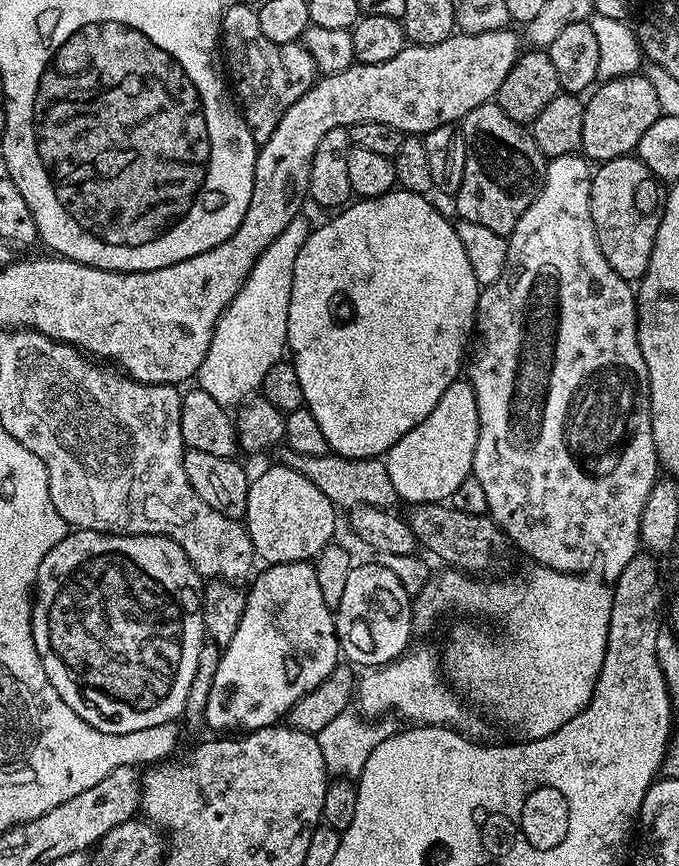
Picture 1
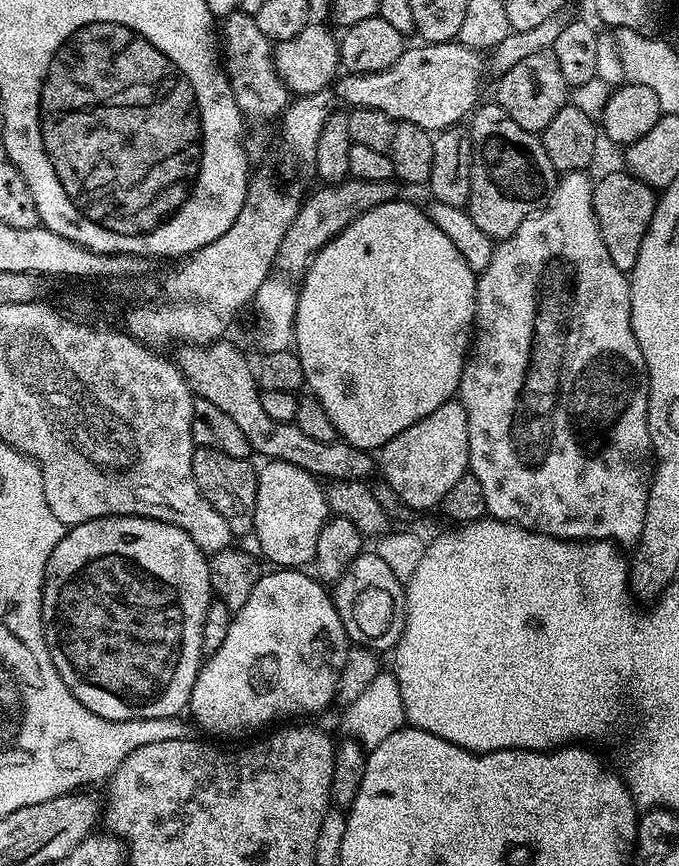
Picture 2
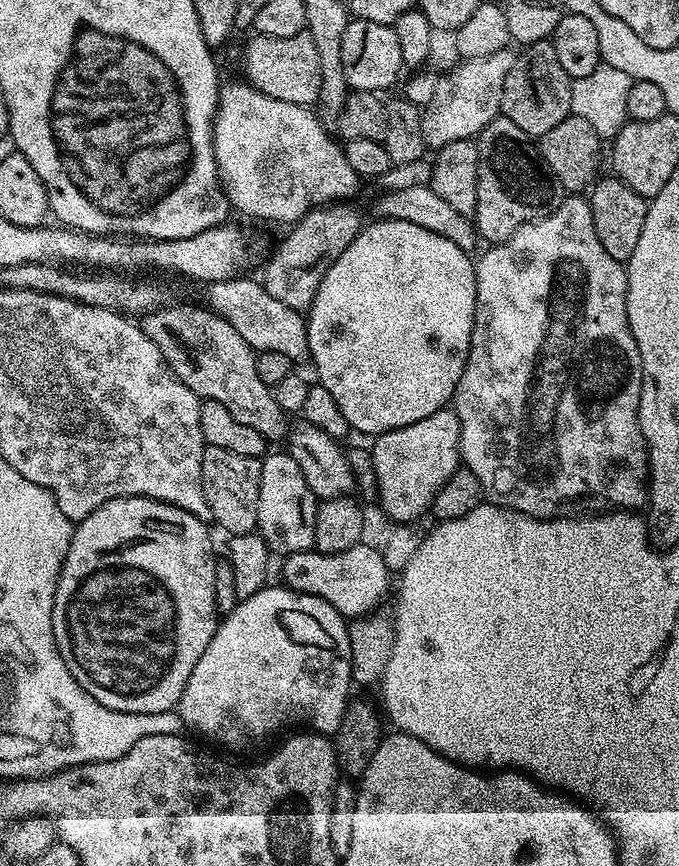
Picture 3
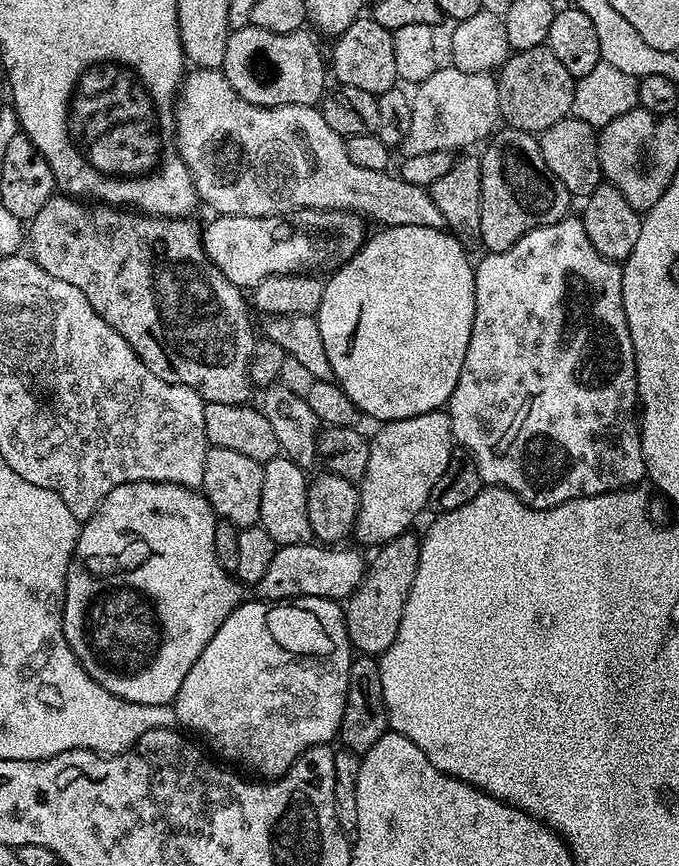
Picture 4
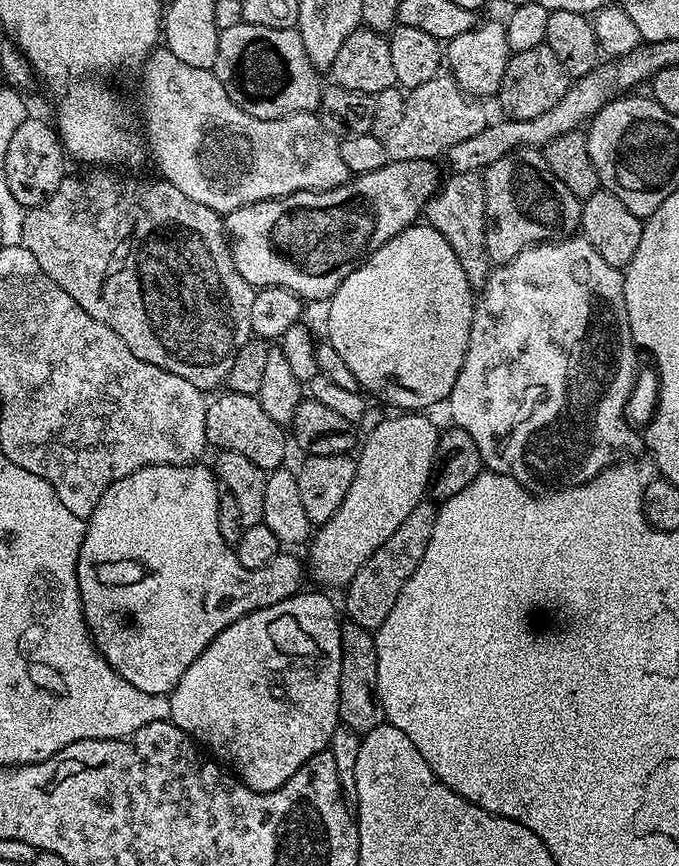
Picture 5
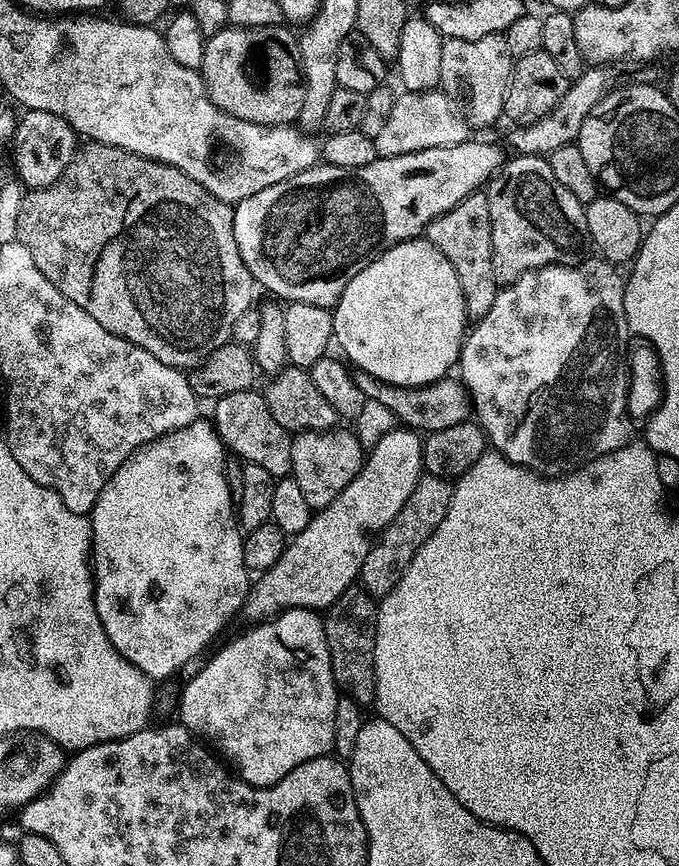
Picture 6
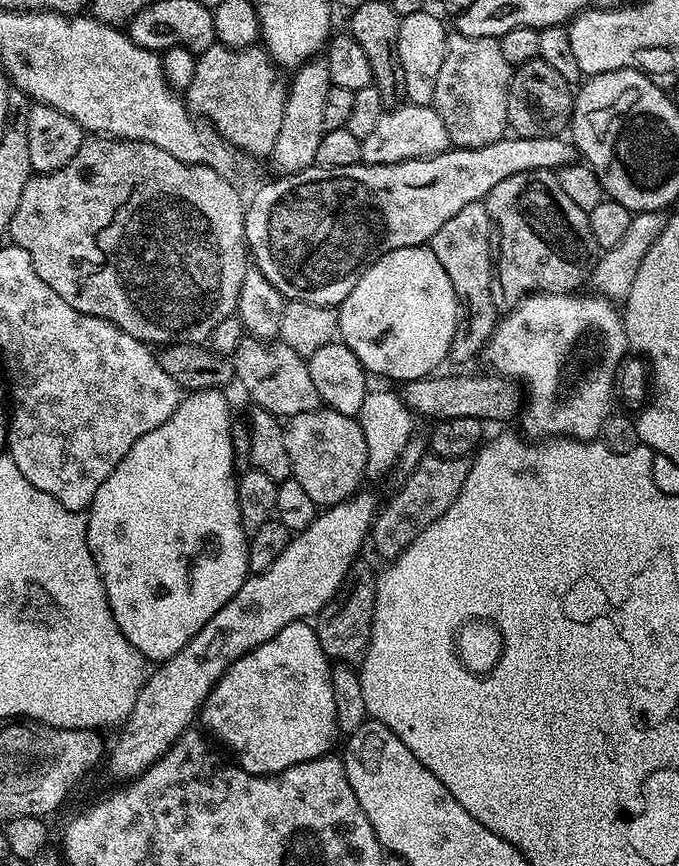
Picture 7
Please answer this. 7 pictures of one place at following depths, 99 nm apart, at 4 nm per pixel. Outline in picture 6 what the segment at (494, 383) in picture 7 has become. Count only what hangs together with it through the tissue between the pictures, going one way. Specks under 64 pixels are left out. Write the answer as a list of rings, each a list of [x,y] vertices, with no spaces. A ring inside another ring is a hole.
[[[353,367],[351,374],[354,386],[358,386],[365,400],[386,406],[403,427],[411,428],[414,432],[427,434],[434,430],[447,430],[448,427],[458,426],[458,422],[473,415],[472,400],[459,379],[445,378],[417,388],[399,388],[366,374],[366,370],[361,368]]]

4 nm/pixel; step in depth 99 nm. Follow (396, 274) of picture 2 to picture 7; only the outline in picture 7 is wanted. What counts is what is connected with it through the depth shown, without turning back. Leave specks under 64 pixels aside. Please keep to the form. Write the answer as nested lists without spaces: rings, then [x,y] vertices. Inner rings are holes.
[[[431,247],[403,248],[378,258],[378,262],[371,264],[358,278],[358,286],[350,290],[338,311],[339,339],[358,354],[358,362],[362,362],[365,372],[373,377],[385,376],[399,382],[421,380],[423,376],[433,375],[439,369],[436,367],[449,359],[450,342],[456,329],[456,295],[446,270],[442,270],[442,262],[434,258]]]

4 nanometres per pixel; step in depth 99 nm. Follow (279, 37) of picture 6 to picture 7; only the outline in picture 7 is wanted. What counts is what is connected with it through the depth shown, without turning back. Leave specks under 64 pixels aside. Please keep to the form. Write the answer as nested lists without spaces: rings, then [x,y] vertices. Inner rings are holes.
[[[219,42],[211,44],[205,52],[199,53],[196,57],[194,82],[190,82],[186,90],[188,110],[211,124],[221,136],[225,136],[236,149],[249,157],[271,157],[274,142],[278,142],[278,130],[282,127],[286,99],[286,80],[276,76],[276,72],[278,73],[277,65],[268,55],[267,48],[263,46],[227,48]]]

